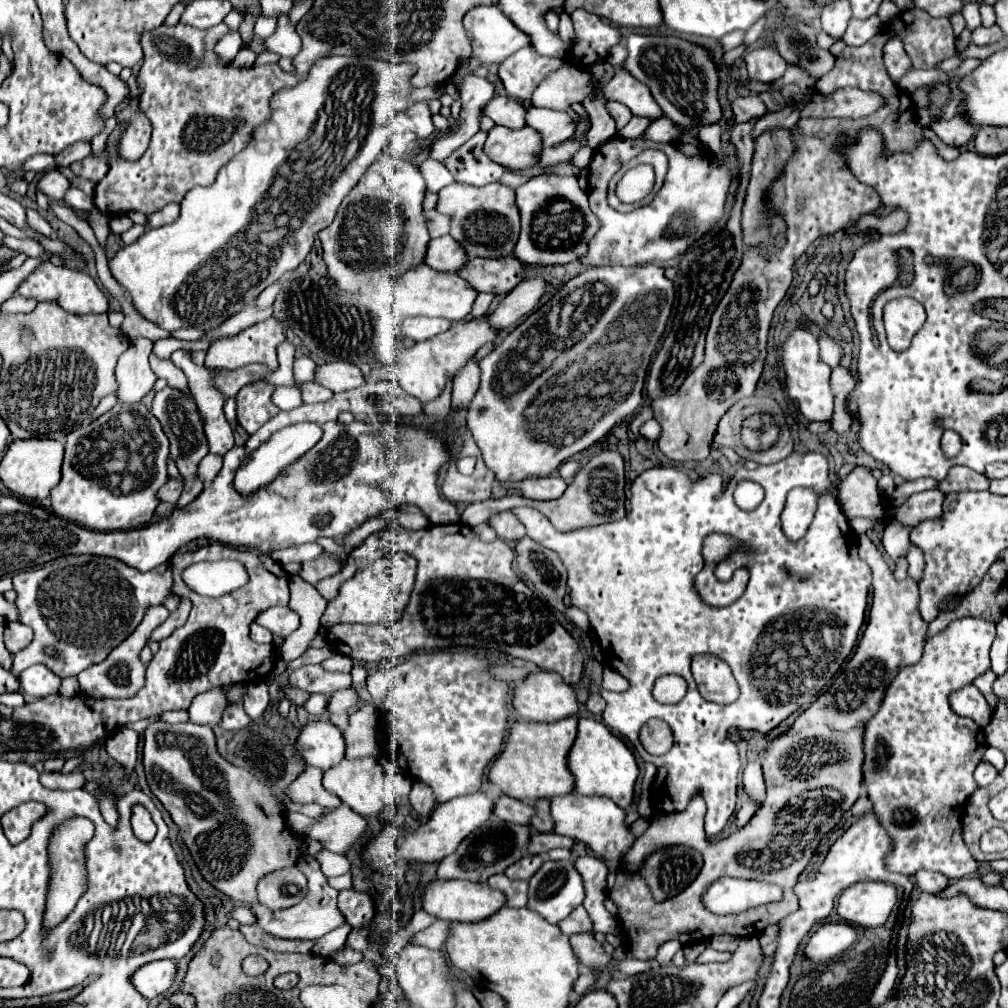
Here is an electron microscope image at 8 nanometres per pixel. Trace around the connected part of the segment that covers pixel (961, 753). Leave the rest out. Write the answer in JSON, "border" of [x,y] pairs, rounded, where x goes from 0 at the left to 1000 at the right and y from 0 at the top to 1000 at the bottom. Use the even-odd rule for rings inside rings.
{"border":[[[956,613],[956,615],[948,615],[940,621],[940,625],[925,631],[919,641],[917,641],[917,651],[911,659],[905,659],[905,661],[897,661],[887,677],[881,681],[879,685],[879,690],[875,694],[875,700],[873,704],[869,706],[869,710],[859,718],[859,726],[857,726],[857,778],[861,782],[861,790],[867,798],[867,806],[871,810],[871,813],[875,815],[875,819],[881,823],[881,827],[885,829],[887,833],[887,843],[885,847],[881,849],[879,853],[879,861],[883,861],[885,865],[891,865],[891,867],[899,867],[899,869],[907,869],[911,863],[927,863],[927,865],[935,865],[938,867],[940,871],[944,873],[950,873],[950,871],[956,871],[956,869],[964,869],[964,867],[970,867],[972,863],[972,855],[968,855],[960,843],[960,839],[956,837],[956,817],[954,817],[954,808],[956,808],[956,798],[960,796],[960,792],[970,784],[970,778],[966,774],[966,762],[970,760],[970,756],[974,754],[976,746],[978,746],[978,732],[976,732],[976,724],[966,716],[966,714],[960,714],[960,712],[954,712],[950,710],[944,700],[942,700],[942,688],[948,687],[948,685],[954,685],[956,681],[964,679],[970,671],[974,671],[980,663],[982,663],[982,641],[984,641],[984,635],[988,631],[988,621],[984,617],[976,617],[976,615],[968,615],[968,613]]]}

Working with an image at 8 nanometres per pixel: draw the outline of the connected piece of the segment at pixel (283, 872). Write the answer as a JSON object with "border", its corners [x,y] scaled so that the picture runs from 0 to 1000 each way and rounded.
{"border":[[[278,861],[260,869],[256,879],[256,895],[264,901],[278,903],[296,897],[304,889],[304,869],[294,861]]]}

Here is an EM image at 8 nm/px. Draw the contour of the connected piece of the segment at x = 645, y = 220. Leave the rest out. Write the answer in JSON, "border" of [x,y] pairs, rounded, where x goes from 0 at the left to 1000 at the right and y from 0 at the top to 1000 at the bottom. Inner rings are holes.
{"border":[[[609,137],[603,143],[597,143],[585,163],[583,173],[583,198],[587,210],[595,218],[595,226],[589,236],[583,240],[583,248],[575,254],[577,264],[639,264],[639,262],[659,262],[677,252],[683,242],[700,232],[718,210],[720,192],[724,185],[726,171],[714,165],[714,155],[698,151],[696,157],[683,157],[671,149],[667,141],[651,143],[641,137],[619,139]],[[649,147],[657,149],[663,155],[665,167],[655,187],[655,192],[641,202],[623,212],[611,210],[605,206],[603,194],[603,175],[609,175],[621,161],[625,161],[635,151]]]}

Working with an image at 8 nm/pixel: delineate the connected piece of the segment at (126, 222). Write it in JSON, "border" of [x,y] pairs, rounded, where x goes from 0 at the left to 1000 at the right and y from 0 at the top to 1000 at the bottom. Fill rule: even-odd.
{"border":[[[119,214],[119,216],[109,216],[109,226],[113,232],[121,232],[125,230],[133,220],[127,214]]]}

